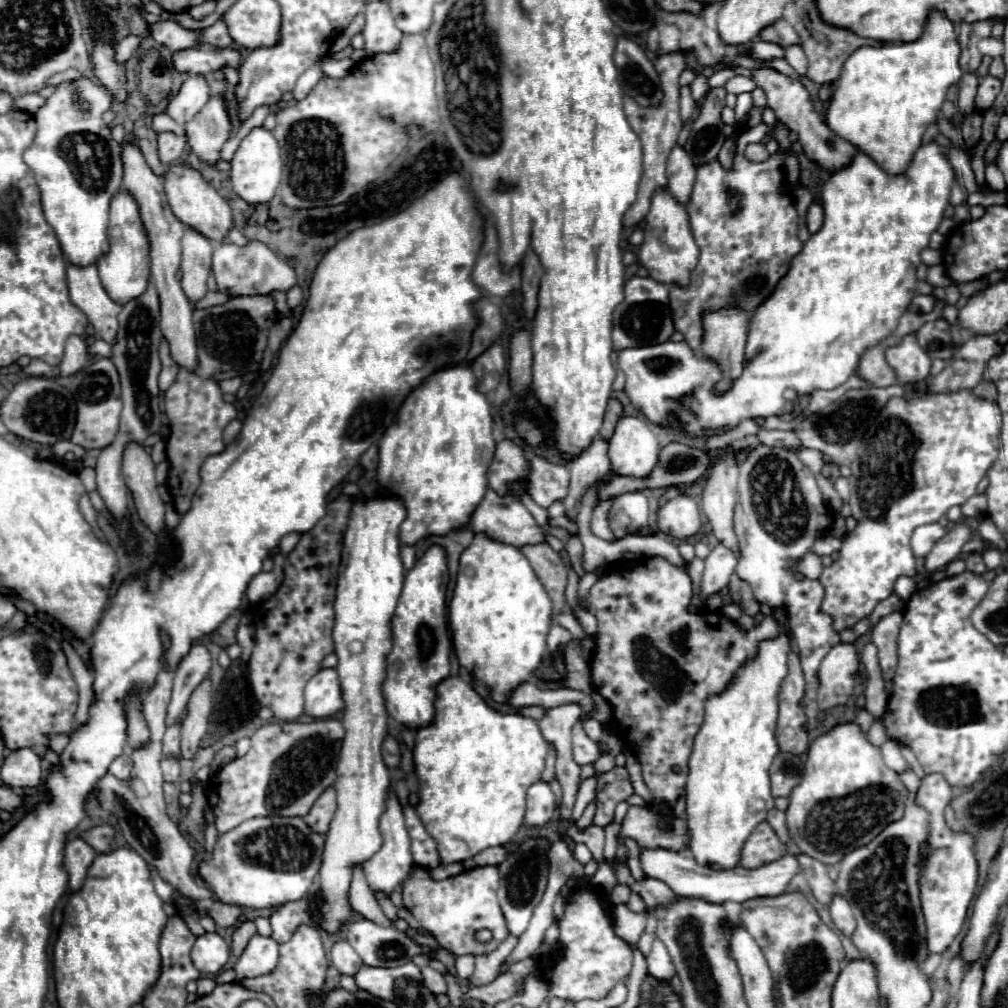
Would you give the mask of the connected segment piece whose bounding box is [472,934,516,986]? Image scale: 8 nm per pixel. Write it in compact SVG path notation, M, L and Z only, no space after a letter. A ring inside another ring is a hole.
M508 934L508 938L492 952L476 956L476 968L472 974L472 986L484 986L488 982L494 982L500 976L500 968L506 962L506 958L516 948L516 936Z

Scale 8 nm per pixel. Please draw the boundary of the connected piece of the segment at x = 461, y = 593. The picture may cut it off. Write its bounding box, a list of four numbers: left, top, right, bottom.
[448,534,552,704]

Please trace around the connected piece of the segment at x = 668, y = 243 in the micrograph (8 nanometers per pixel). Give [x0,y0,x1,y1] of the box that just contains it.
[638,188,698,284]

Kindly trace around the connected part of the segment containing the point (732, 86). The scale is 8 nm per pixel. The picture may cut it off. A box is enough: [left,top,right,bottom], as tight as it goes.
[726,76,756,94]

